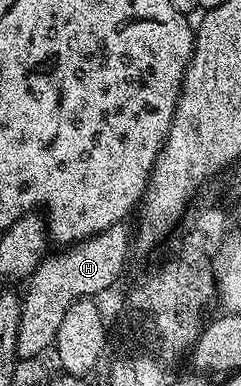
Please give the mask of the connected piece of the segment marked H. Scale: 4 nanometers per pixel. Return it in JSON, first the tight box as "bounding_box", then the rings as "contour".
{"bounding_box":[16,222,134,360],"contour":[[[127,222],[110,225],[102,233],[92,235],[81,243],[65,246],[57,255],[45,254],[36,272],[26,281],[22,291],[24,308],[22,321],[18,325],[18,345],[16,354],[21,360],[36,359],[44,350],[51,348],[58,337],[58,328],[62,326],[62,317],[66,309],[80,299],[100,297],[120,279],[124,266],[128,263],[128,250],[134,243],[134,235],[128,232]]]}

